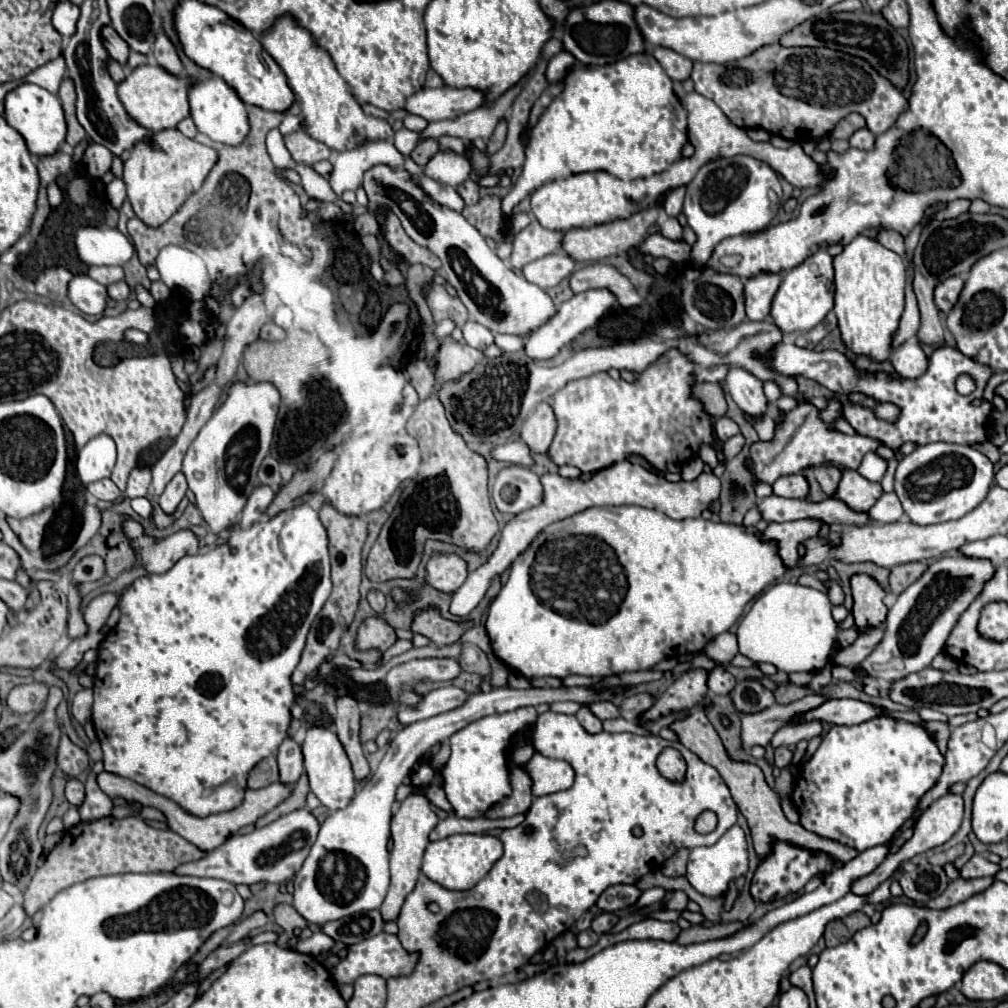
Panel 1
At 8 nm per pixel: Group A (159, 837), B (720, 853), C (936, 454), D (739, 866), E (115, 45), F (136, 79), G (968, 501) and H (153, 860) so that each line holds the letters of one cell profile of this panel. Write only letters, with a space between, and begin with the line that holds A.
A H
B D
C G
E
F

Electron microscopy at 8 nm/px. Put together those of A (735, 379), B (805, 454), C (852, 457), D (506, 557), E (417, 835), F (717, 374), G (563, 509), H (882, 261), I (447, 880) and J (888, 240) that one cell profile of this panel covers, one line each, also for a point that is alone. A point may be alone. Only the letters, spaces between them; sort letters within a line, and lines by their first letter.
A
B C
D G
E
F
H
I
J

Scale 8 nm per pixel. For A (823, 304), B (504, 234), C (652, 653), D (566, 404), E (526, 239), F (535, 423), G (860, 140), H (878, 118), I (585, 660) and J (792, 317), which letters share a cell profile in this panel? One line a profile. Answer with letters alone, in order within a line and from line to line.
A J
B
C I
D
E
F
G
H

